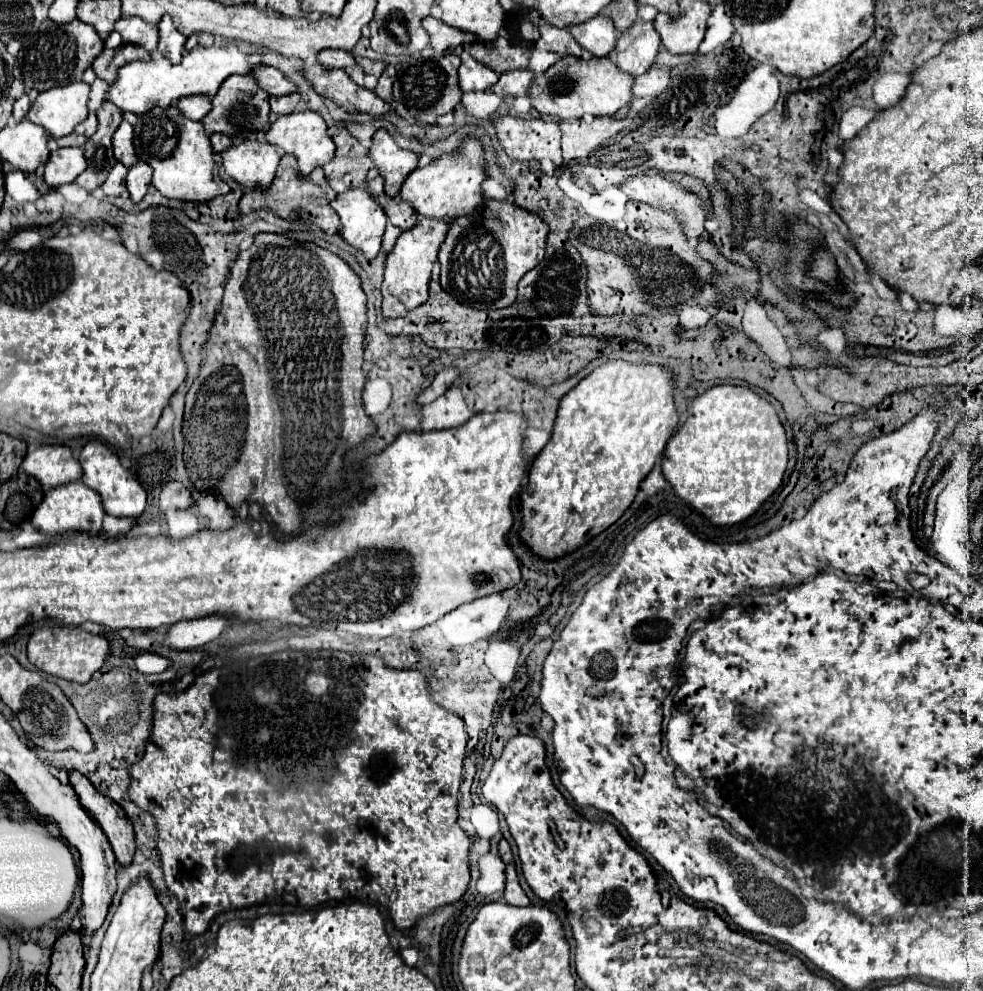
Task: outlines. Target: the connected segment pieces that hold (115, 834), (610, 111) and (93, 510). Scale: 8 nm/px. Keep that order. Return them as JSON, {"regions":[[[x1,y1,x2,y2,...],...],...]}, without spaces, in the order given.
{"regions":[[[68,770,68,780,70,786,76,790,84,810,100,824,100,828,108,836,118,864,130,862,134,850,134,830,124,810,120,810,120,806,112,802,108,796,100,794,92,786,92,782,78,770]],[[562,56,554,66,544,74,536,76,532,82,532,106,542,116,560,116,560,118,582,118,584,114,592,116,614,116,620,108,632,102,634,76,622,72,608,56,606,58,576,58]],[[72,482,72,484,64,484,64,486,56,486,52,488,42,504,34,510,32,514,32,524,44,532,46,536,54,536,54,534,62,534,62,532,86,532,86,534,98,534,102,530,102,518,104,518,104,506,100,500,100,494,96,494,96,490,84,486,84,482]]]}

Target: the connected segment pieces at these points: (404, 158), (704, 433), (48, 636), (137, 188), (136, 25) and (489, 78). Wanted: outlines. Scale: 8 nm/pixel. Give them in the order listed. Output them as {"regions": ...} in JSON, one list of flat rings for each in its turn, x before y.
{"regions":[[[386,128,376,130,374,142,370,148,370,158,378,166,380,174,386,180,386,192,390,196,398,196,408,174,418,166,418,154,412,150,400,148,392,134]],[[714,386,696,396,688,408,688,420,668,440,662,456,662,474,678,498,692,504,714,526,734,526,750,518,782,484,788,466,786,430,768,400,742,386]],[[46,626,32,632,28,640,28,660,42,672,74,682,88,682,104,666,110,642,103,635,93,635,79,626]],[[136,162,126,176,126,188,130,192,132,202,140,202,150,186,150,178,152,178,152,168,146,162]],[[136,16,120,18,116,22,116,32,120,32,122,44,144,46,150,52,156,50,158,46,158,28,152,24,146,24,142,18,136,18]],[[462,52,460,54,462,64,458,70,460,76,460,90,468,92,468,90,488,90,490,86,494,86,498,82,498,72,494,72,492,68,488,68,486,64,478,62,470,52]]]}

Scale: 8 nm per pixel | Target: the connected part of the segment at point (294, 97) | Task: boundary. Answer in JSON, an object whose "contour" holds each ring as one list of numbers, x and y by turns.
{"contour":[[290,94,290,96,270,96,270,108,274,114,282,116,282,114,290,114,296,110,298,102,300,102,300,94]]}

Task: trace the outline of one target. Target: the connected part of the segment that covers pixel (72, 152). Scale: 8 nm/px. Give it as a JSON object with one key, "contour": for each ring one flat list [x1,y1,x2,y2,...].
{"contour":[[58,148,50,154,50,160,46,162,44,180,48,186,58,188,62,184,74,182,86,168,84,148]]}

